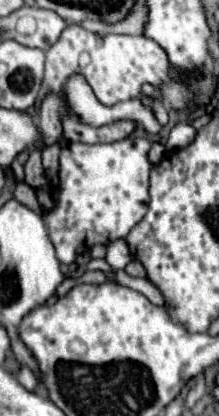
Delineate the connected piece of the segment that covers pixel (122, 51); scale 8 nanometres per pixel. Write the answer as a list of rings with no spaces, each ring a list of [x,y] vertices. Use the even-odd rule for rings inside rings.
[[[69,24],[61,38],[49,48],[45,58],[45,80],[41,86],[41,94],[61,94],[65,80],[73,74],[81,72],[97,98],[103,104],[115,104],[129,98],[143,98],[141,84],[161,84],[165,76],[169,76],[169,58],[167,52],[151,38],[145,36],[119,36],[119,34],[105,34],[97,36],[87,32],[79,24]]]

